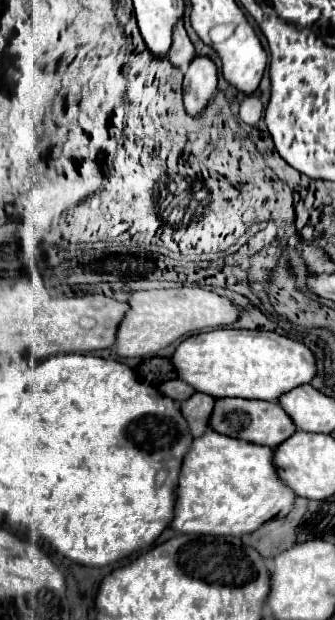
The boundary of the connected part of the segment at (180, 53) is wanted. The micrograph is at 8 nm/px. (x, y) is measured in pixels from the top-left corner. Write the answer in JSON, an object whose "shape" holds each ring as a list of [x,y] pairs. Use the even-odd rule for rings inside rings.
{"shape":[[[179,22],[175,32],[173,32],[173,46],[171,46],[171,52],[169,52],[169,62],[175,68],[185,72],[187,66],[191,64],[191,58],[195,58],[195,46],[193,46],[193,42],[189,40],[189,36],[183,28],[183,22]]]}

